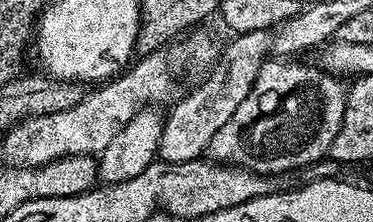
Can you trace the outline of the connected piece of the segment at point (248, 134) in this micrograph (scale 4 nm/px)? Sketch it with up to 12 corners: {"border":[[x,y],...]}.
{"border":[[268,59],[206,153],[255,173],[328,157],[346,85]]}

